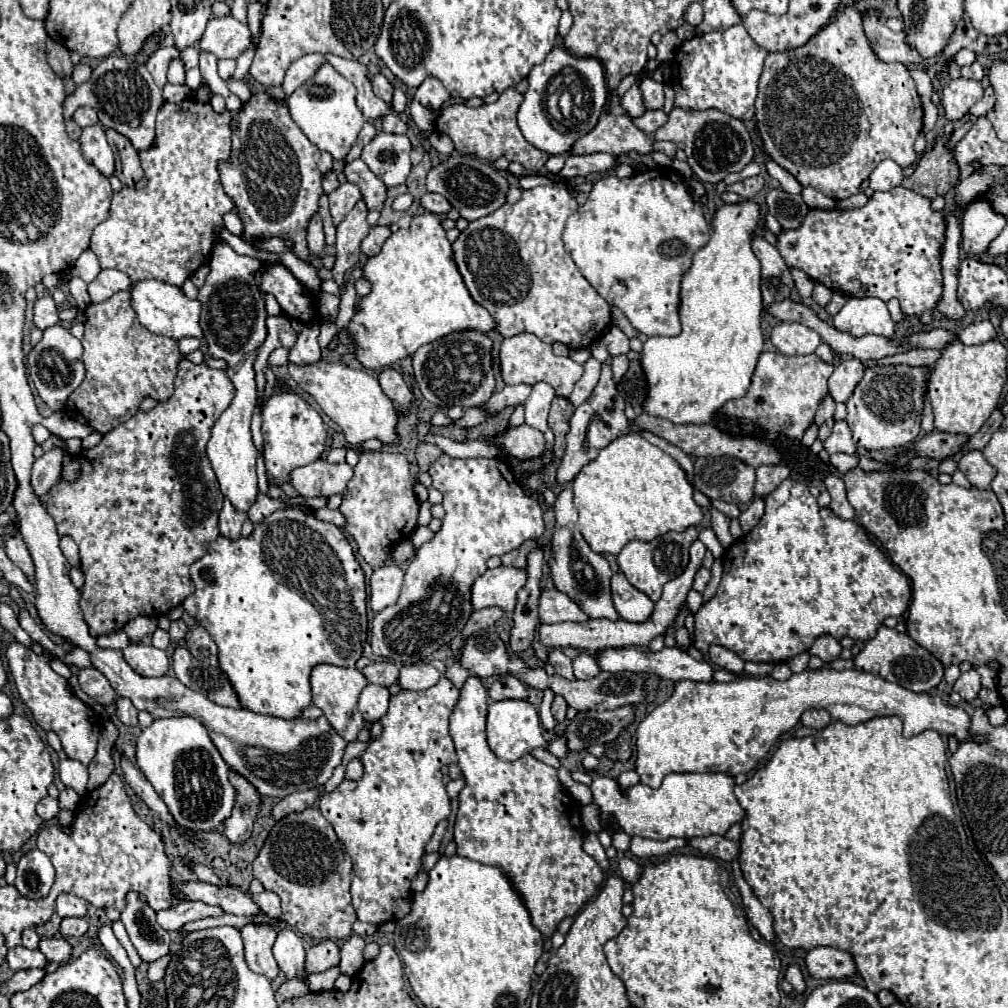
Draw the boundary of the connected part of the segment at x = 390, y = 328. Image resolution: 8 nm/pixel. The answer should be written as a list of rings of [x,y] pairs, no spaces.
[[[423,213],[411,219],[409,229],[399,229],[393,233],[381,247],[381,253],[367,259],[363,265],[365,279],[373,285],[369,297],[359,299],[359,311],[355,311],[349,333],[355,339],[357,345],[357,359],[367,369],[379,369],[385,365],[393,365],[395,361],[401,361],[405,357],[411,357],[421,345],[437,341],[445,335],[475,329],[481,333],[487,333],[493,329],[493,319],[475,299],[469,295],[463,277],[455,265],[453,259],[453,247],[451,241],[445,235],[443,223],[433,213]]]

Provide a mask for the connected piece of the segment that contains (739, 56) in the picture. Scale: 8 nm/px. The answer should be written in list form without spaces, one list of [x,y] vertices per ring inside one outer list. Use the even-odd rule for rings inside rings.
[[[741,23],[725,31],[703,33],[683,41],[673,59],[675,107],[695,111],[717,109],[741,121],[751,119],[755,115],[753,101],[765,57],[767,49],[761,49]]]

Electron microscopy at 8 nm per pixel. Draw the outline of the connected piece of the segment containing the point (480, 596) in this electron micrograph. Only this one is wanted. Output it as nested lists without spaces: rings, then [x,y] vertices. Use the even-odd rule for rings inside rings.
[[[497,567],[487,569],[473,583],[473,609],[501,607],[503,611],[513,611],[517,603],[517,593],[527,583],[527,571],[517,567]]]

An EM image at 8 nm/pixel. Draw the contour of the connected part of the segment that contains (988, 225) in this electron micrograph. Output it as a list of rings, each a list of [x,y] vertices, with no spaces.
[[[979,195],[979,199],[965,205],[961,219],[963,219],[961,249],[971,257],[987,251],[989,243],[1003,231],[1007,223],[1007,217],[997,213],[985,195]]]

